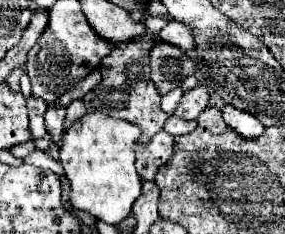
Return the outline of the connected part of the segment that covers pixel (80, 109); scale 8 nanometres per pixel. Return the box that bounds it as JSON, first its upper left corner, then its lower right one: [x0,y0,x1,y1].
[64,99,88,129]

